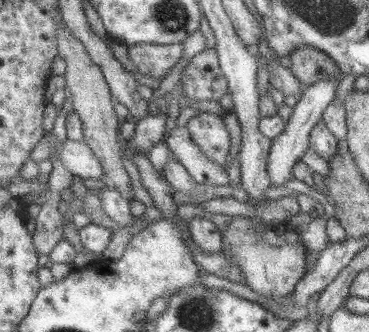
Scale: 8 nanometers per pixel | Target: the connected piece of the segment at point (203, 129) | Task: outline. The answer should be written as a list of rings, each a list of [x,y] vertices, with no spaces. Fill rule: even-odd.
[[[198,112],[189,118],[185,128],[205,158],[221,168],[226,166],[229,132],[219,115]]]

